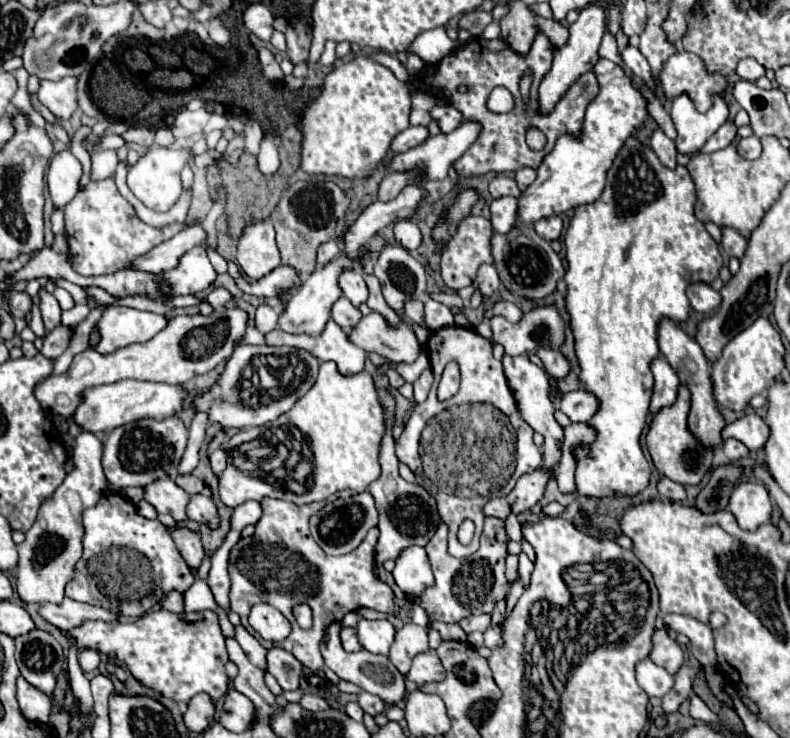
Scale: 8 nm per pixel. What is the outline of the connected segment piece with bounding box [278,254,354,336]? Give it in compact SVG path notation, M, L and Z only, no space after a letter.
M340 254L338 258L334 258L326 268L316 270L300 288L296 294L290 296L290 300L284 306L284 312L278 318L278 326L284 332L290 334L308 334L308 336L318 336L326 322L330 320L330 308L332 304L342 296L342 290L338 286L338 274L342 272L342 268L354 268L354 260Z

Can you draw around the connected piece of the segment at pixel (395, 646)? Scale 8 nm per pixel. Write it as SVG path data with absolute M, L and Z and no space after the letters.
M412 622L404 624L398 632L396 638L390 646L390 662L402 672L406 674L410 670L412 658L420 652L428 652L428 630L422 626L416 626Z

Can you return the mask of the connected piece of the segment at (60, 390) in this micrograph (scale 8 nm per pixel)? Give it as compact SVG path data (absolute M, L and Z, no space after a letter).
M222 306L214 308L212 314L192 314L192 316L176 316L168 322L168 326L158 332L152 340L144 344L130 344L120 348L108 356L98 354L92 348L76 354L68 372L56 376L48 376L34 390L36 400L44 410L52 414L72 416L74 408L80 404L80 392L98 384L112 384L120 380L150 380L164 384L186 384L194 376L206 374L216 368L220 362L232 356L234 348L242 342L248 326L248 312L238 306Z

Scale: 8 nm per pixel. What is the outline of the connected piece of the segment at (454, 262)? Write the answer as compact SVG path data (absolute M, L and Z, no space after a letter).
M468 216L458 224L456 234L450 238L450 242L444 246L442 252L442 280L446 282L448 288L460 290L464 286L470 286L472 280L476 278L476 272L480 264L494 264L494 258L490 256L490 236L494 234L490 220L482 216Z

